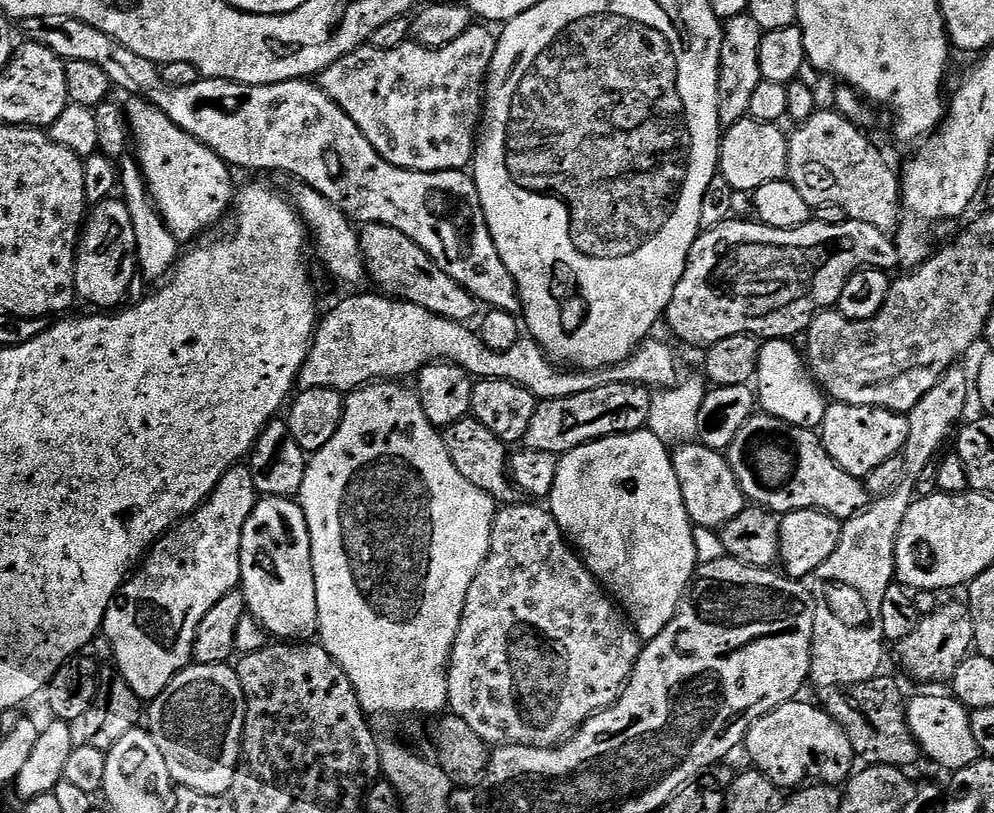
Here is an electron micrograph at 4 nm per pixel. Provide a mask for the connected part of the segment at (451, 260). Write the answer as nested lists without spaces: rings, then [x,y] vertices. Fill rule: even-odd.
[[[30,18],[29,20],[19,21],[18,28],[24,31],[23,39],[29,44],[37,44],[44,46],[46,50],[50,50],[54,55],[59,56],[61,60],[67,62],[94,62],[94,66],[98,66],[105,72],[106,78],[110,78],[113,89],[129,92],[127,95],[132,98],[143,98],[162,110],[162,114],[166,114],[166,118],[170,118],[170,122],[174,122],[174,126],[178,126],[186,134],[190,134],[194,138],[198,138],[198,142],[202,142],[210,150],[214,150],[214,154],[218,154],[218,158],[222,158],[224,163],[236,168],[249,168],[252,172],[285,172],[286,175],[292,176],[299,183],[308,184],[314,190],[318,190],[318,194],[322,194],[326,198],[330,198],[330,202],[334,202],[334,206],[338,206],[338,210],[342,210],[342,214],[346,214],[346,218],[357,226],[366,224],[385,224],[394,230],[398,230],[402,234],[406,234],[406,238],[410,238],[410,242],[416,245],[427,254],[436,265],[446,274],[450,274],[450,278],[454,278],[454,282],[458,282],[466,289],[471,296],[476,297],[481,305],[491,306],[492,308],[506,310],[507,312],[516,314],[521,311],[520,297],[517,294],[516,283],[510,274],[510,270],[506,270],[506,262],[502,262],[502,258],[498,254],[498,246],[494,246],[494,238],[490,234],[490,226],[486,226],[486,218],[482,210],[482,202],[478,198],[478,190],[476,189],[476,181],[471,175],[464,170],[442,170],[441,172],[411,172],[405,168],[394,166],[390,162],[386,162],[386,158],[382,158],[378,154],[378,150],[374,150],[374,146],[370,146],[370,142],[366,142],[366,138],[362,134],[362,130],[358,130],[358,126],[354,126],[354,122],[347,114],[342,111],[335,102],[333,102],[327,94],[325,94],[319,83],[307,80],[291,80],[290,82],[278,82],[277,84],[267,84],[266,86],[250,86],[249,84],[231,84],[229,80],[210,80],[201,78],[196,83],[186,86],[185,88],[169,88],[164,83],[164,79],[159,74],[158,65],[150,62],[146,58],[142,58],[142,54],[134,54],[134,50],[126,50],[126,46],[122,46],[114,38],[110,38],[106,34],[102,34],[102,30],[94,30],[94,26],[90,26],[86,22],[78,22],[74,18]]]

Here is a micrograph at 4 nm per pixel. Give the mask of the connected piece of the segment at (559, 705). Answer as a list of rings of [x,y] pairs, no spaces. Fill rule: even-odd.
[[[517,502],[504,507],[501,507],[496,513],[494,522],[492,523],[492,545],[488,551],[486,562],[482,562],[482,566],[478,570],[478,574],[474,578],[474,582],[470,582],[470,590],[466,594],[466,606],[462,610],[462,618],[458,626],[458,634],[456,641],[452,643],[452,654],[448,657],[448,708],[451,715],[462,718],[462,722],[466,722],[466,726],[470,726],[470,730],[474,730],[474,734],[478,734],[478,738],[482,738],[490,746],[503,746],[506,744],[521,744],[522,746],[534,746],[535,748],[554,748],[564,743],[565,740],[571,740],[572,736],[578,731],[592,716],[597,716],[604,708],[609,708],[611,704],[616,702],[620,697],[621,692],[624,691],[624,685],[627,684],[628,679],[632,677],[634,666],[640,657],[640,650],[642,641],[636,635],[636,629],[632,627],[631,623],[626,619],[623,611],[614,603],[611,596],[601,588],[600,584],[594,577],[588,567],[584,565],[583,560],[580,559],[575,548],[566,539],[564,531],[558,526],[558,522],[552,517],[551,511],[547,507],[541,506],[536,502]]]

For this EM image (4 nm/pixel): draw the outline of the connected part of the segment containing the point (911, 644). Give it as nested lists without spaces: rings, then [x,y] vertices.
[[[967,603],[948,604],[937,607],[935,611],[927,613],[918,622],[918,630],[910,634],[910,638],[902,638],[898,641],[900,648],[900,660],[904,668],[916,680],[924,684],[947,685],[958,674],[958,666],[968,656],[973,655],[974,645],[974,622],[972,612]]]

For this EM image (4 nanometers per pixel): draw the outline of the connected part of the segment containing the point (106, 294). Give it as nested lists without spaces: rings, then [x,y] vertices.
[[[109,198],[95,205],[87,213],[82,225],[78,247],[76,249],[76,294],[81,301],[93,304],[96,310],[116,310],[125,303],[128,291],[132,288],[132,279],[137,279],[136,243],[134,226],[130,223],[128,205],[120,198]]]

